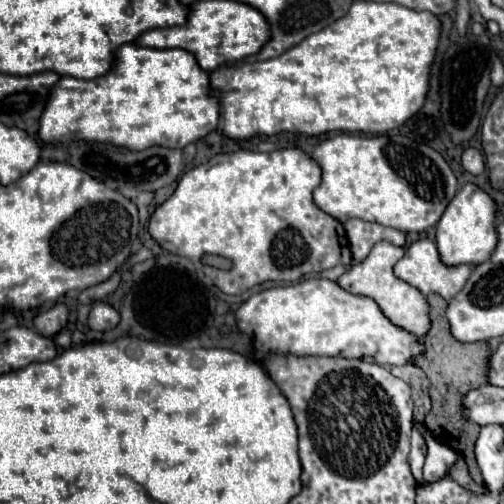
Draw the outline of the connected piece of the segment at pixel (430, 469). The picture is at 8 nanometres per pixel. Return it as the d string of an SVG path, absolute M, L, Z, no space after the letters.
M415 422L415 428L421 432L421 436L427 442L427 462L423 468L423 476L427 482L437 482L445 476L449 476L451 466L457 460L463 460L461 454L457 454L453 448L449 448L447 444L441 444L439 440L435 440L431 436L431 432L425 428L423 422Z

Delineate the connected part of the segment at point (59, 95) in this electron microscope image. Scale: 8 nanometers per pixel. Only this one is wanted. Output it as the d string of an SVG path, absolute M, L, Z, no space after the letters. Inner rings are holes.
M123 44L119 48L119 60L107 76L99 76L93 80L81 80L73 76L63 76L55 88L51 88L51 96L47 108L43 112L43 120L39 122L39 136L43 142L67 142L83 138L97 142L111 142L115 146L123 146L129 150L145 150L149 146L167 146L167 148L183 148L191 142L205 138L209 132L217 128L221 116L221 104L211 92L209 72L199 68L197 58L181 48L147 48L139 44Z

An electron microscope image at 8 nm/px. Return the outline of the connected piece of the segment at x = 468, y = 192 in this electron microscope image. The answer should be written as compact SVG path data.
M467 182L445 208L437 224L437 248L445 264L471 264L477 266L491 256L497 244L495 228L497 202L477 184Z

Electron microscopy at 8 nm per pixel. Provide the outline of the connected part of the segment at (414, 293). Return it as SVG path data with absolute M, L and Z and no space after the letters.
M383 240L377 242L371 250L371 254L363 260L353 264L337 282L339 286L347 288L353 294L363 294L363 296L371 296L379 308L383 310L383 314L393 322L399 324L401 328L407 328L409 332L415 332L417 336L425 336L431 328L431 318L429 318L429 302L425 298L423 292L419 292L419 288L407 284L405 280L399 280L393 274L393 266L397 264L397 260L401 260L405 254L403 248Z

